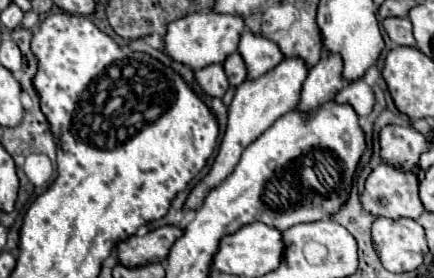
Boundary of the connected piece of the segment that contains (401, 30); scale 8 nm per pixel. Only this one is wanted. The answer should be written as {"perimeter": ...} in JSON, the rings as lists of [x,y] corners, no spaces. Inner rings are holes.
{"perimeter":[[[390,17],[382,21],[388,37],[396,43],[396,45],[414,45],[414,37],[412,37],[412,23],[408,19],[400,19],[400,17]]]}

